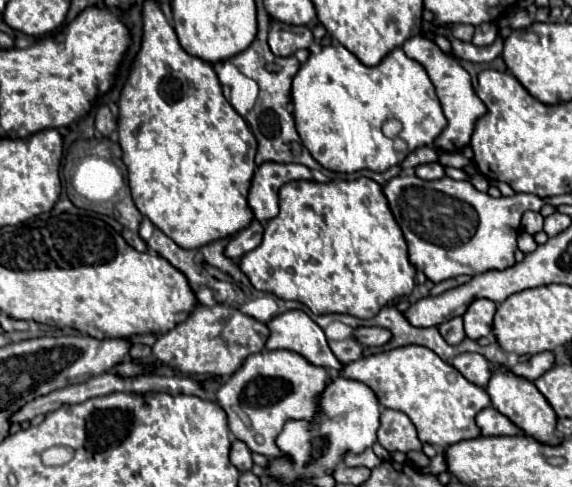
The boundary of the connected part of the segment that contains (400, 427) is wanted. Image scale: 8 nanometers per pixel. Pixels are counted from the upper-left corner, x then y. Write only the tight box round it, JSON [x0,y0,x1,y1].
[378,409,422,453]

